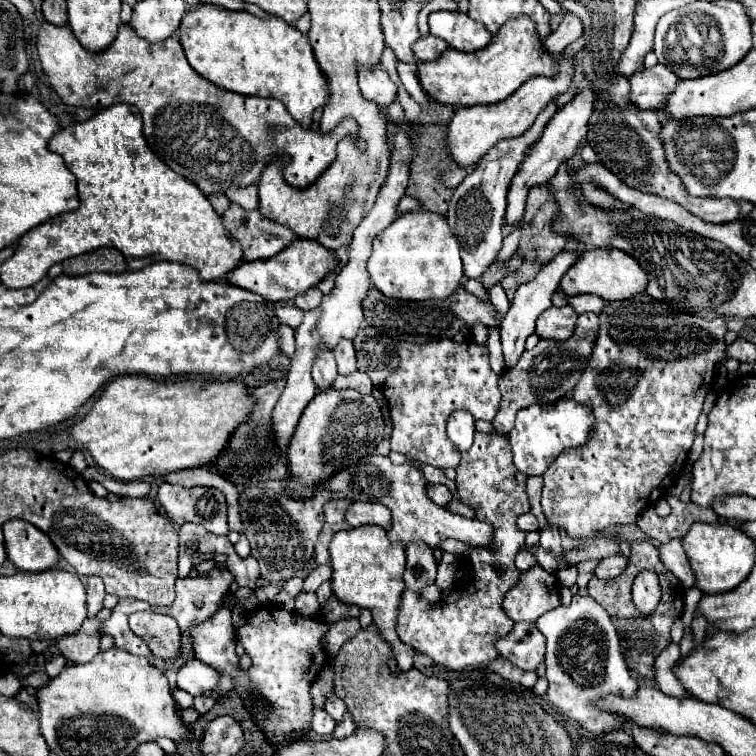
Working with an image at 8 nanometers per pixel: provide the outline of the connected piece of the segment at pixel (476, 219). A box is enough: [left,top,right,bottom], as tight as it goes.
[447,102,557,278]

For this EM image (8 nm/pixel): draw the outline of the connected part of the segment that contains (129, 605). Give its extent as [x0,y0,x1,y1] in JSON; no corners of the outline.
[99,598,155,634]

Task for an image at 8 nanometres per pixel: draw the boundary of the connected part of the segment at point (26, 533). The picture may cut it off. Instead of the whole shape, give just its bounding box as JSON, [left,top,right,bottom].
[3,520,59,572]

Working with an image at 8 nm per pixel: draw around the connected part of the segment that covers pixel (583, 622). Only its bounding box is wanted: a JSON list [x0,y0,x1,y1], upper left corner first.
[535,596,639,736]

